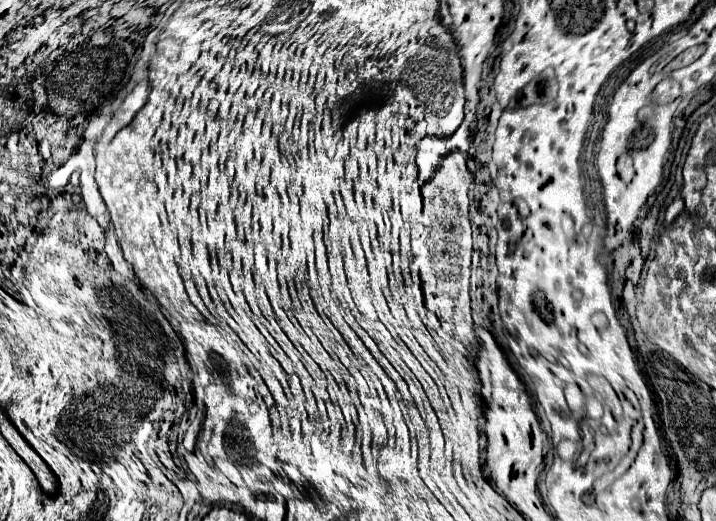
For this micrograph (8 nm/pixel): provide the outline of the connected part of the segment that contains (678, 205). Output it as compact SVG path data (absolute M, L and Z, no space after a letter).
M677 196L677 198L669 204L669 208L667 208L667 214L665 214L665 226L671 224L671 220L675 220L675 216L679 216L681 212L683 212L683 198Z

